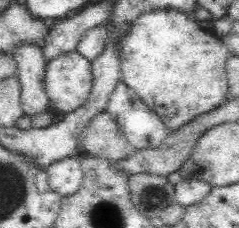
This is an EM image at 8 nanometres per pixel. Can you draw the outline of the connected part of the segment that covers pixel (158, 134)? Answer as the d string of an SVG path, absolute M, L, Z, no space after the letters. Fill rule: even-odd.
M117 82L106 109L137 150L158 147L170 130L126 82Z

